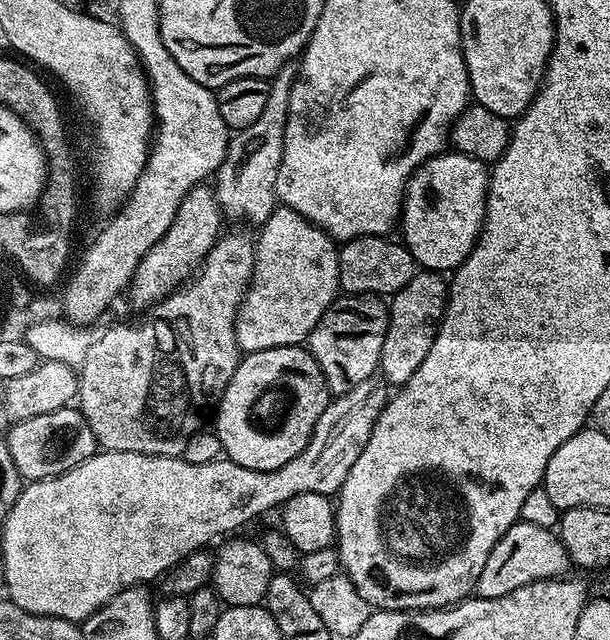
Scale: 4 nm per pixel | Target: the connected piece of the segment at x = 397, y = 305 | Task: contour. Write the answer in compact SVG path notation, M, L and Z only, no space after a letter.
M417 271L401 291L390 298L387 315L387 334L385 343L381 343L381 359L378 372L382 380L391 387L402 387L421 367L425 355L429 355L429 347L433 347L433 339L443 324L443 315L447 311L447 294L449 285L442 281L435 271Z

